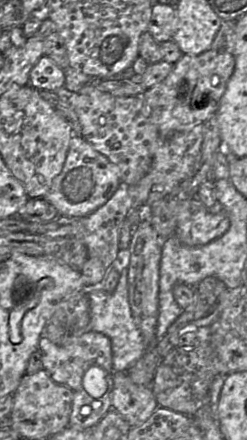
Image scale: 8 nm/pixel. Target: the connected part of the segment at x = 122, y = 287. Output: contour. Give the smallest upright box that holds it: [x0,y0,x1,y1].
[87,265,147,372]

